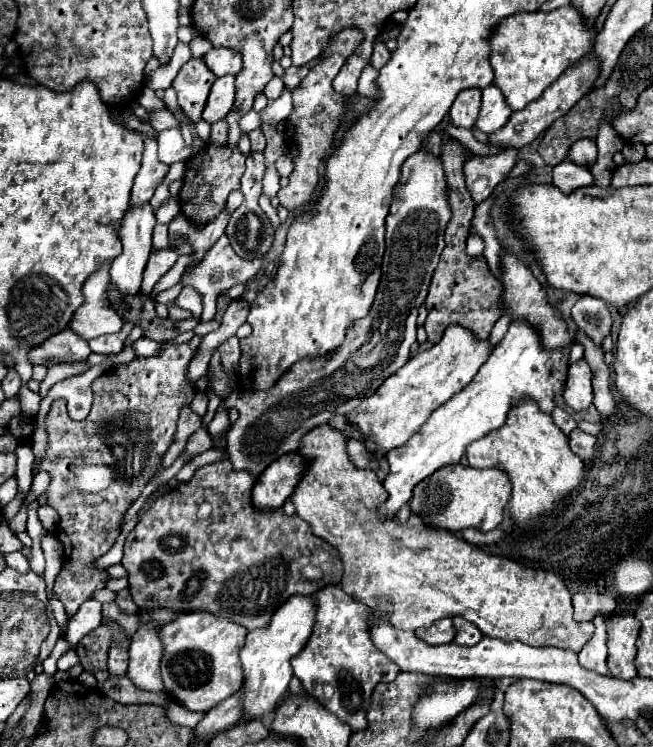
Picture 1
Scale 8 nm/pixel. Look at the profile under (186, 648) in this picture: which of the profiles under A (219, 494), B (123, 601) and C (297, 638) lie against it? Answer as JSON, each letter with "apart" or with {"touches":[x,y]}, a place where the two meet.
{"A":{"touches":[220,616]},"B":"apart","C":{"touches":[240,658]}}

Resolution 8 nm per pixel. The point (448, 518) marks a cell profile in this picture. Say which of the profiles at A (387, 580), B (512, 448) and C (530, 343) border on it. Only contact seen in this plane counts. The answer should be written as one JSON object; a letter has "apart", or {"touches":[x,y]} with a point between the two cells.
{"A":{"touches":[431,527]},"B":{"touches":[502,471]},"C":{"touches":[430,475]}}

